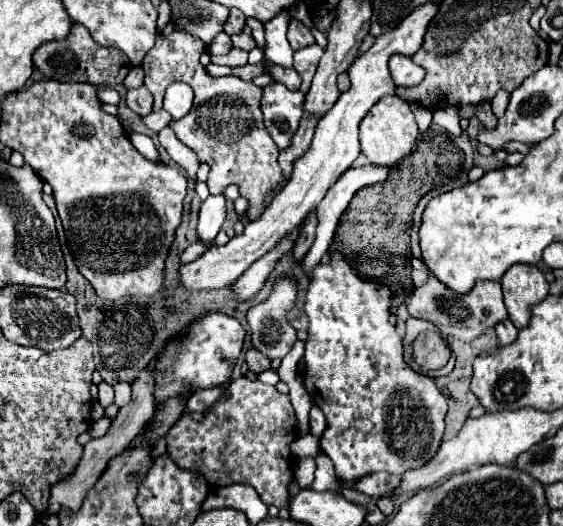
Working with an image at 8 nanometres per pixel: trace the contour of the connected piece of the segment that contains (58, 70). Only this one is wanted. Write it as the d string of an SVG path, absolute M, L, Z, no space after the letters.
M79 23L71 25L71 31L65 39L47 41L47 43L39 45L37 51L33 53L33 65L49 79L71 81L71 83L79 81L79 83L91 83L97 87L121 85L133 67L131 61L127 59L127 55L123 55L119 49L97 45L91 37L91 33L87 31L87 27L83 27Z

